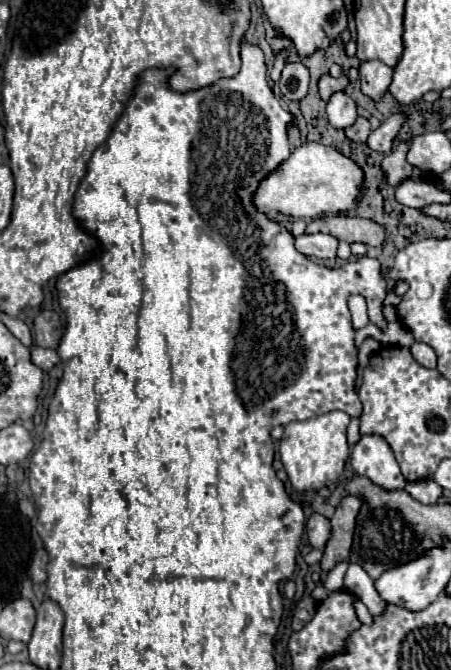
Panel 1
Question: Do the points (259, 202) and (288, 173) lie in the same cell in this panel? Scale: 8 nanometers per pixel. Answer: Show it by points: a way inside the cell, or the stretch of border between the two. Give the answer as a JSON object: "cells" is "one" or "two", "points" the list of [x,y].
{"cells":"one","points":[[274,187]]}

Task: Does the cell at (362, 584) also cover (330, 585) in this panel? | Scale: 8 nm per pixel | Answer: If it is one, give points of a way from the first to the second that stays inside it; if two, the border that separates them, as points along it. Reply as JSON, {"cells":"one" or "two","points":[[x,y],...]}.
{"cells":"two","points":[[344,588],[345,573],[347,572],[348,566],[350,564]]}

